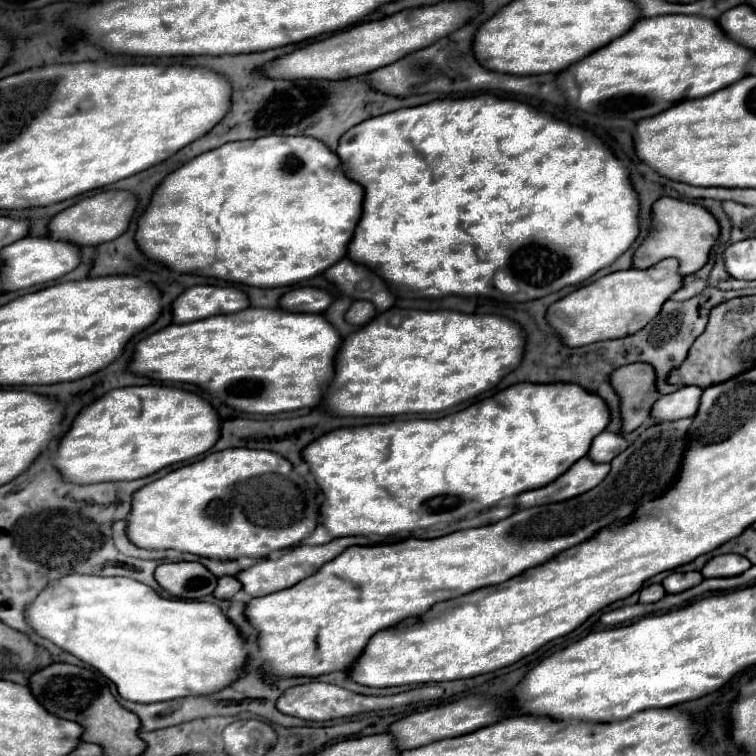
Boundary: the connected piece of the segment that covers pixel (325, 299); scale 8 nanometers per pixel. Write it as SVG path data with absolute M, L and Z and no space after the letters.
M295 288L279 298L283 310L303 310L303 314L323 312L333 302L333 296L319 288Z

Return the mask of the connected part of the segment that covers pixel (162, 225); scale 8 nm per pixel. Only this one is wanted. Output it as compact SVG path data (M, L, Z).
M265 136L265 138L257 138L257 140L245 140L245 142L227 142L215 150L209 150L209 152L189 160L187 164L183 164L181 168L177 168L175 172L171 172L167 178L161 180L161 184L155 188L155 192L151 196L149 206L137 218L135 244L145 258L155 260L175 272L183 272L183 274L193 272L197 276L209 276L209 278L217 278L217 280L225 280L225 282L233 282L233 284L259 286L259 288L293 286L301 280L307 280L307 278L313 278L313 276L325 272L329 266L333 266L335 262L339 262L345 256L347 244L353 238L355 226L361 216L361 206L363 206L363 188L343 174L337 154L331 152L323 142L319 142L315 138Z

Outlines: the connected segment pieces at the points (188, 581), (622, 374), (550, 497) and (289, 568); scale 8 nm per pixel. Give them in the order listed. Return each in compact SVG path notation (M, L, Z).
M167 562L155 570L155 580L171 596L181 600L197 600L213 594L217 578L199 562Z
M645 362L621 366L611 374L611 384L621 398L623 432L637 430L649 418L651 408L659 398L655 380L655 368Z
M591 458L577 460L563 476L559 476L549 486L523 492L515 498L519 508L531 508L537 504L553 504L563 502L573 496L579 496L591 488L595 488L609 472L609 464L597 464Z
M351 536L351 538L335 538L331 540L329 544L323 544L323 546L297 546L297 548L291 548L287 550L281 558L277 560L271 560L271 558L263 558L259 560L257 564L253 564L251 568L243 570L237 574L237 580L243 584L243 590L253 596L253 598L259 598L259 596L267 596L267 594L273 594L273 592L279 592L279 590L285 590L285 588L291 588L295 586L297 582L301 582L303 578L315 574L325 562L333 560L335 556L339 556L345 548L349 546L355 546L357 544L357 536Z

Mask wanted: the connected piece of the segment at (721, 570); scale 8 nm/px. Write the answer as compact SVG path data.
M721 554L711 558L701 570L703 578L727 578L733 574L743 574L751 568L751 562L739 554Z

